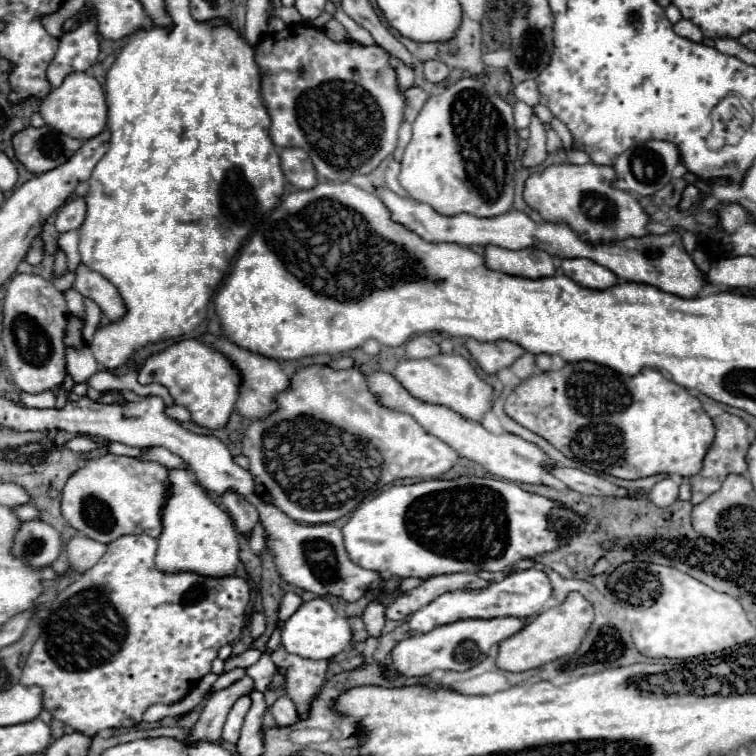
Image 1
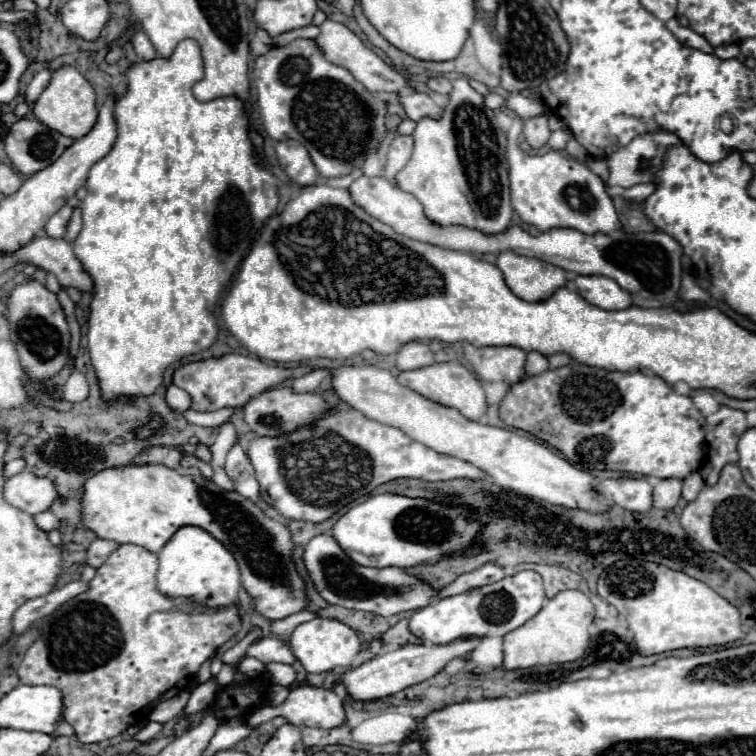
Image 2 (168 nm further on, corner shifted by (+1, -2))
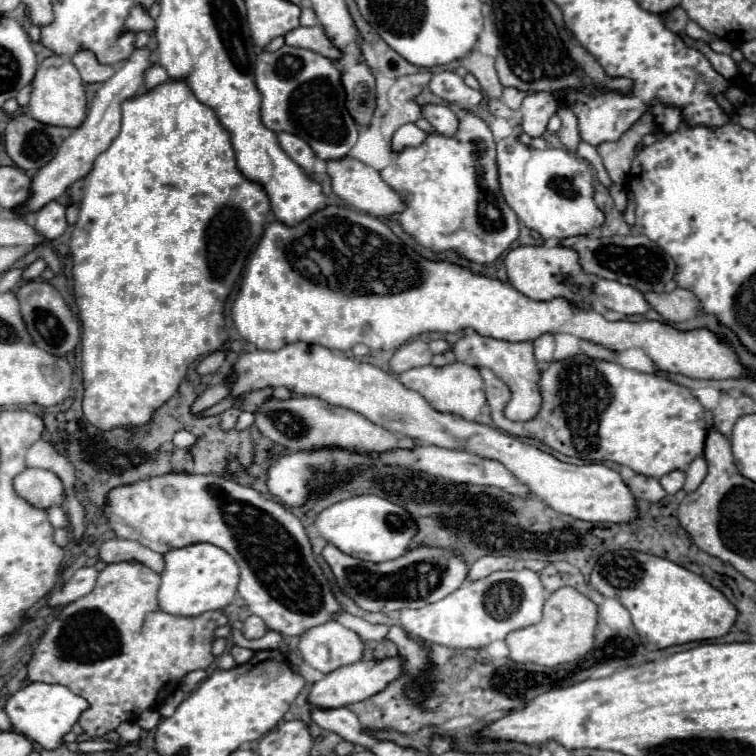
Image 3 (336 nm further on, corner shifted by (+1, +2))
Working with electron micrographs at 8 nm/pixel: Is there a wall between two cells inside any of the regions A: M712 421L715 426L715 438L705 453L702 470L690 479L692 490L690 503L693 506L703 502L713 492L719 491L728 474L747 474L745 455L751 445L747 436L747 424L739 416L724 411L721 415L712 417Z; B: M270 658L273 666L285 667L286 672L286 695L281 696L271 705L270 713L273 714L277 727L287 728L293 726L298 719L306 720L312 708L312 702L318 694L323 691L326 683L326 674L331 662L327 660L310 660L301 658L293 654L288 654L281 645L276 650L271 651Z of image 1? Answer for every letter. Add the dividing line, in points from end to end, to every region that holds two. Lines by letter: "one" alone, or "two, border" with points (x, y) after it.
A: one
B: two, border (286, 694), (294, 703), (298, 718)

